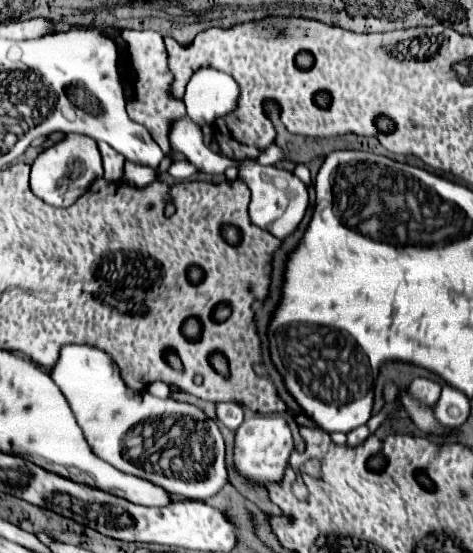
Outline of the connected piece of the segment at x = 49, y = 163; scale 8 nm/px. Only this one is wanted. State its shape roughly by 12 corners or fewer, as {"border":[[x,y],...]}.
{"border":[[67,134],[31,164],[31,190],[65,208],[103,176],[95,140]]}

